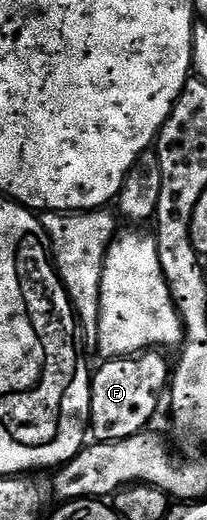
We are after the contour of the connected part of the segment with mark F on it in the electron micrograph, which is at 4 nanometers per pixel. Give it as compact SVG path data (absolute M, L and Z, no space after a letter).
M148 350L133 356L111 358L91 378L91 423L89 432L96 441L124 440L144 431L159 408L159 395L169 384L169 364L162 351Z

